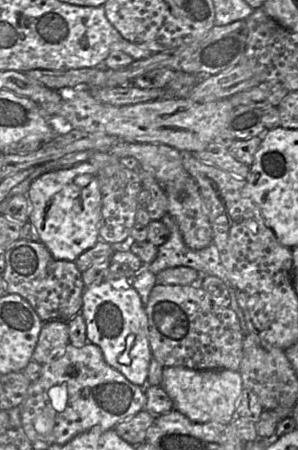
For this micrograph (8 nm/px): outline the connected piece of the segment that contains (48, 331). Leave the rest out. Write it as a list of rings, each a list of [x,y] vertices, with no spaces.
[[[59,320],[45,322],[39,334],[32,361],[47,364],[65,354],[69,344],[68,323]]]

